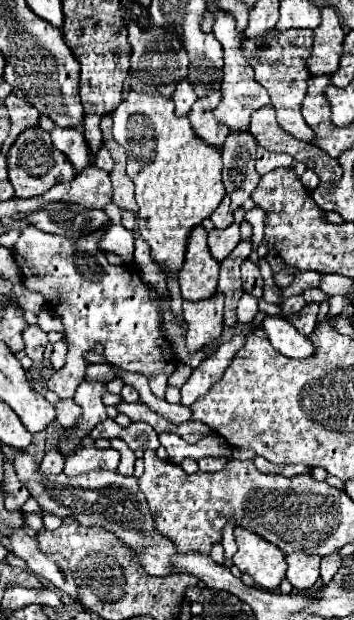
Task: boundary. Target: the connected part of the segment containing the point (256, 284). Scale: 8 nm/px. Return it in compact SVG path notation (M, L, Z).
M245 259L241 265L241 279L243 279L243 289L249 291L255 297L261 297L263 293L263 277L261 277L261 269L253 259Z

